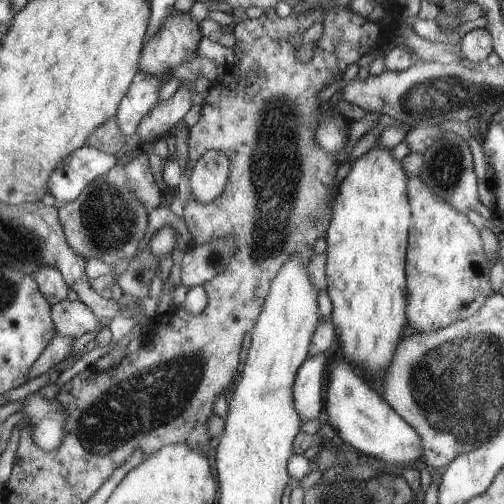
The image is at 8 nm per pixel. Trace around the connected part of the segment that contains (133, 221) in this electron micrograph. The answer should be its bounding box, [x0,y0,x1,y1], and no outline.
[58,163,147,265]

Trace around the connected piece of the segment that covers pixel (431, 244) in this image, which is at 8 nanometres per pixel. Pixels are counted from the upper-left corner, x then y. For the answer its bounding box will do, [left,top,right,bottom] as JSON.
[406,175,489,333]

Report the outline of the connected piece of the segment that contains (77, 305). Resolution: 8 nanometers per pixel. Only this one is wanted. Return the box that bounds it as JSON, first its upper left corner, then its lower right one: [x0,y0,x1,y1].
[50,298,101,338]

